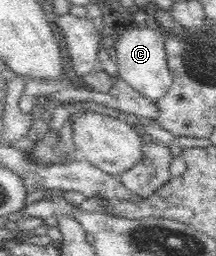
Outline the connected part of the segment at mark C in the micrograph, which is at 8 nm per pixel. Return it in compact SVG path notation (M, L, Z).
M147 25L143 28L126 29L114 44L118 76L135 92L154 102L163 98L172 85L164 46L166 36L159 27L151 29Z

